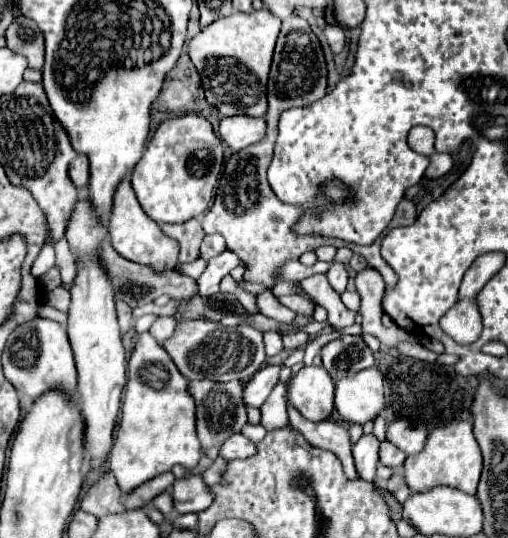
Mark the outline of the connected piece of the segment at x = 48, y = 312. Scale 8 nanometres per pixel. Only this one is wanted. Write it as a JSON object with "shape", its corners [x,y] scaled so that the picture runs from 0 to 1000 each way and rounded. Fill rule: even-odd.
{"shape":[[[91,565],[81,567],[79,574],[75,576],[75,586],[79,589],[98,591],[116,600],[132,599],[132,584],[130,582],[118,580]]]}

